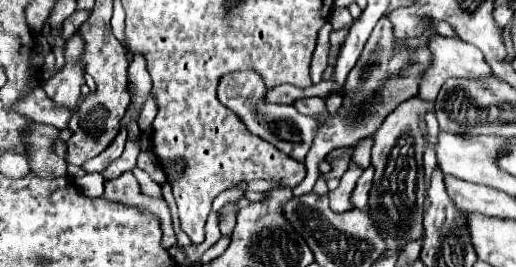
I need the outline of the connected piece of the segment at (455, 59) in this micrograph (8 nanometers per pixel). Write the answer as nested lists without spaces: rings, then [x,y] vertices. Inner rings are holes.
[[[432,36],[428,48],[432,52],[434,64],[426,72],[426,76],[420,84],[418,96],[424,100],[436,100],[440,86],[448,78],[482,80],[482,78],[492,76],[492,70],[490,70],[490,66],[486,66],[482,52],[472,44],[466,44],[458,38]]]

